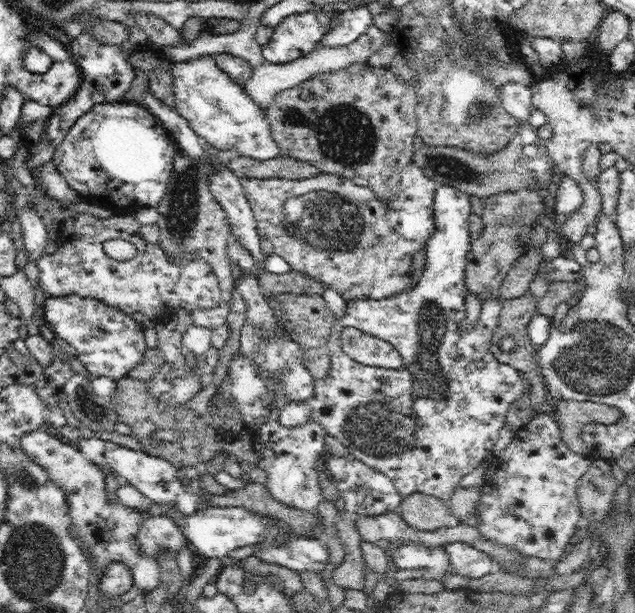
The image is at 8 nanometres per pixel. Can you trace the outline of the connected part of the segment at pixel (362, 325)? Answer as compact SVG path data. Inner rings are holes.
M446 184L435 190L433 211L436 231L425 245L426 269L419 282L408 291L400 291L381 300L346 300L345 316L335 321L328 341L332 359L328 375L315 380L314 395L310 399L286 404L279 415L280 424L286 428L305 424L308 420L318 422L328 435L343 443L348 451L359 455L362 463L389 477L401 497L419 492L450 499L460 488L460 479L471 471L479 470L482 461L489 459L489 452L498 441L498 433L511 403L525 392L527 385L527 379L521 372L500 363L490 352L489 344L498 325L502 297L485 301L479 320L471 330L460 332L458 328L466 315L465 270L467 256L472 249L469 235L470 196ZM348 326L388 341L400 352L405 366L402 369L386 369L353 361L340 344L340 333Z

